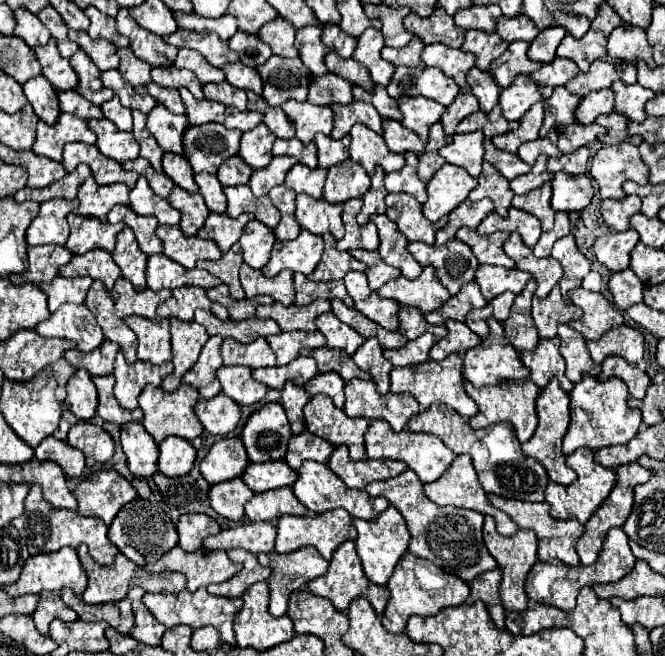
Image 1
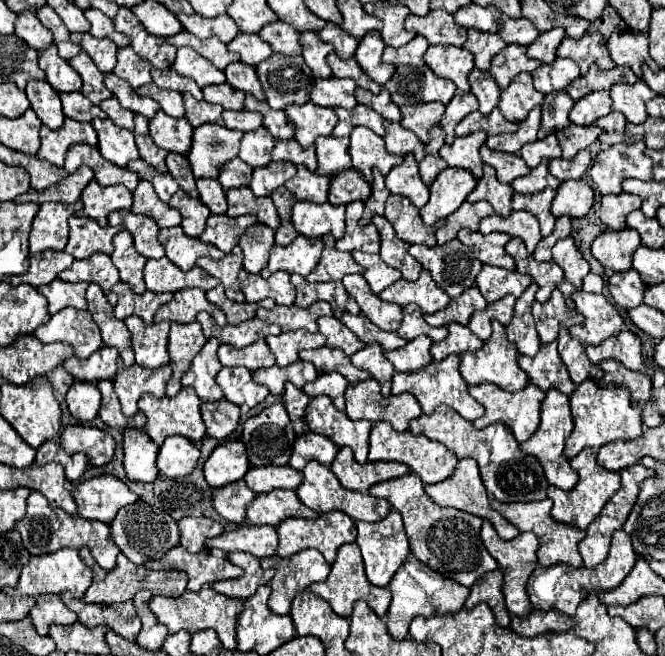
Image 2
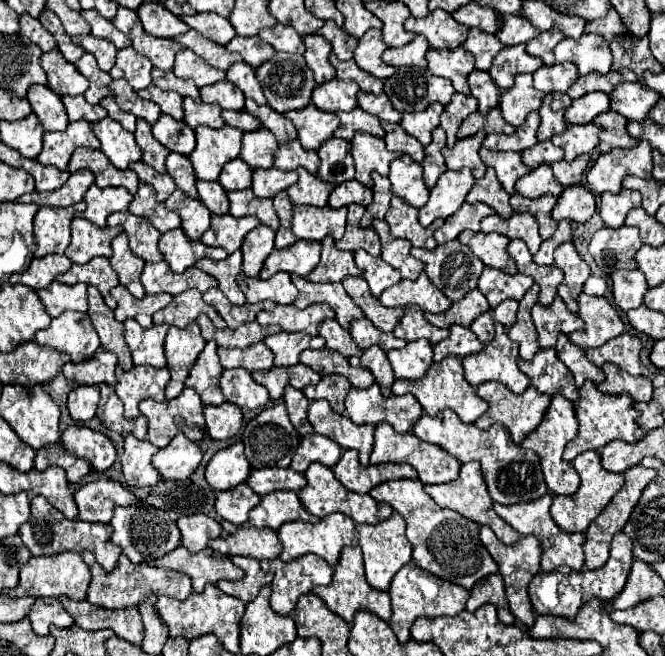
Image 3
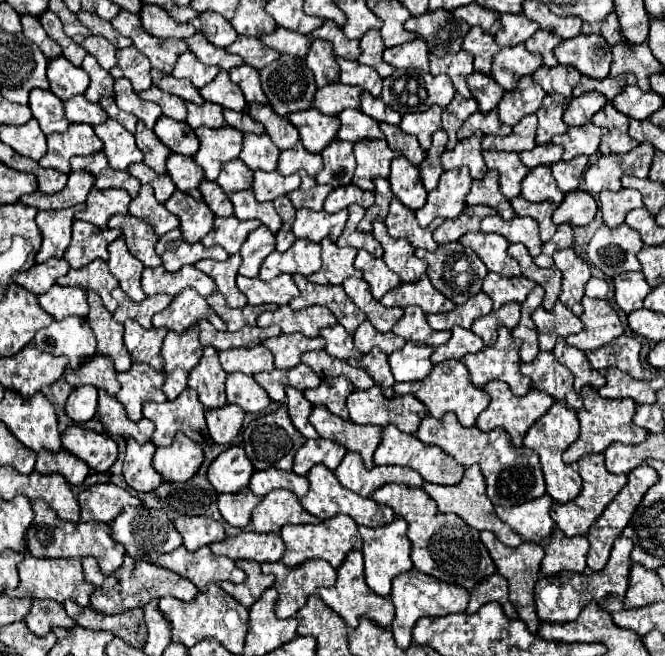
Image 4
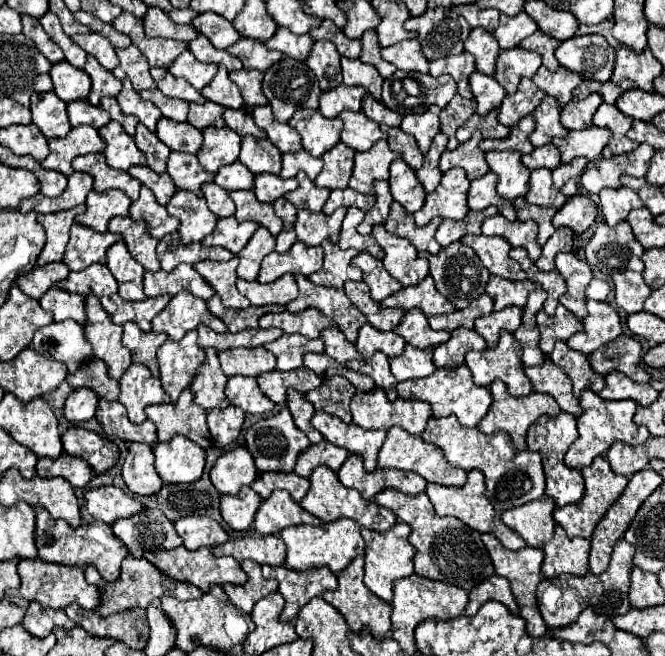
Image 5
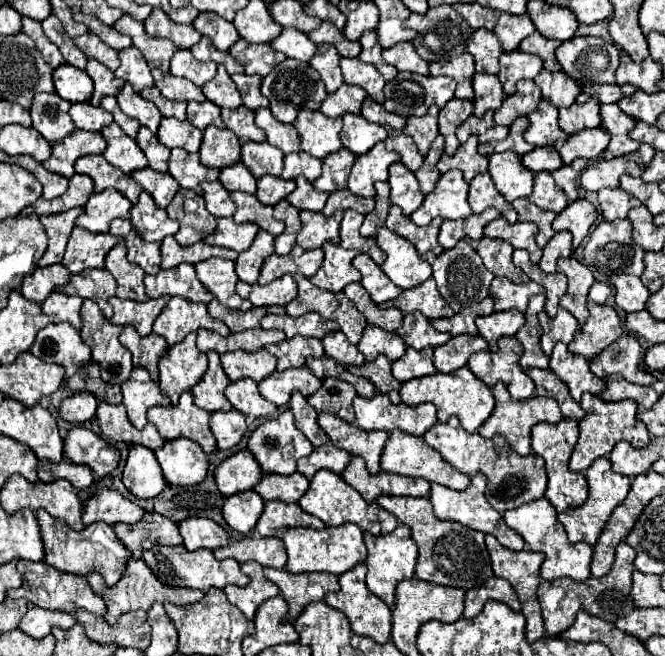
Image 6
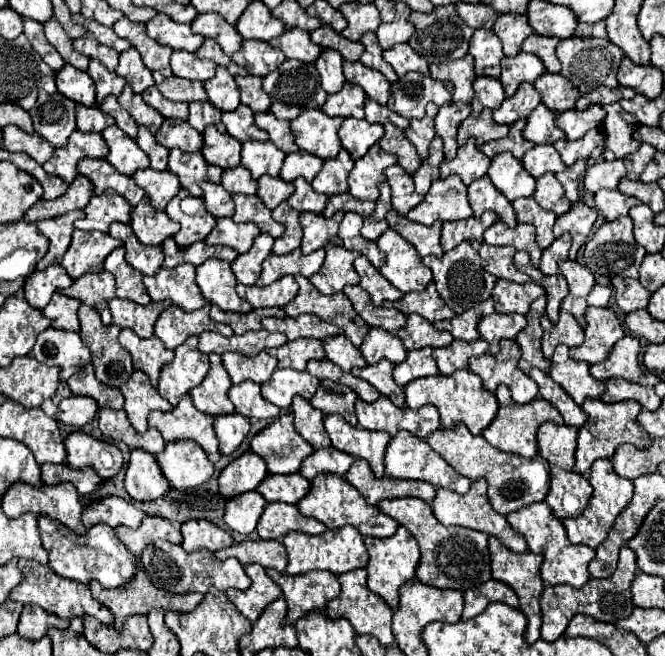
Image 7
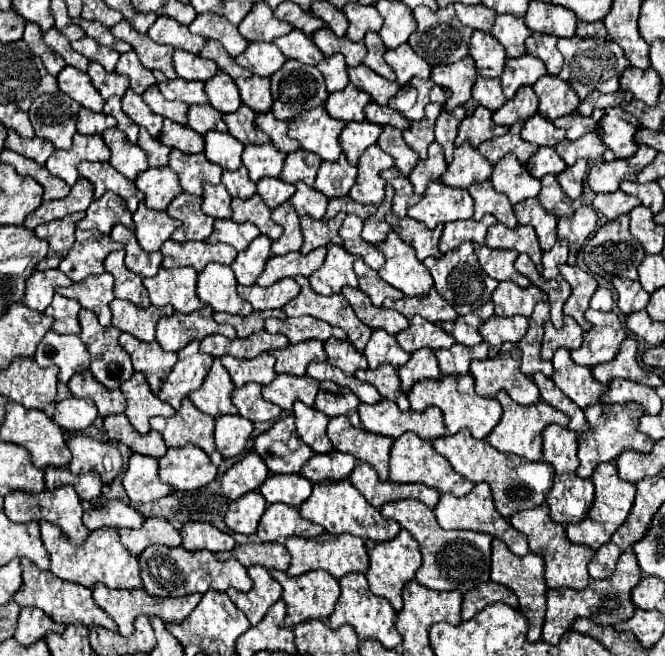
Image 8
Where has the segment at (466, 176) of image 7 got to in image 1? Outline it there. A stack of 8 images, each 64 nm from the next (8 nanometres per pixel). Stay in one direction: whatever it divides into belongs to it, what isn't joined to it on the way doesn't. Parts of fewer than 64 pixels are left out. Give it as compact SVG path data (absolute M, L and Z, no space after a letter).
M480 130L468 134L454 134L454 142L440 148L440 156L454 166L462 166L470 176L478 178L484 158L484 134Z

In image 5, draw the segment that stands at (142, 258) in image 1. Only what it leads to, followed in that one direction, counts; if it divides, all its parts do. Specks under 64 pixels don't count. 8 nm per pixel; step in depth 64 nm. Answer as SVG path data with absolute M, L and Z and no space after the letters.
M118 240L112 244L112 248L108 248L106 266L114 274L118 282L118 294L124 300L146 300L146 294L142 290L144 268L130 256L124 240Z

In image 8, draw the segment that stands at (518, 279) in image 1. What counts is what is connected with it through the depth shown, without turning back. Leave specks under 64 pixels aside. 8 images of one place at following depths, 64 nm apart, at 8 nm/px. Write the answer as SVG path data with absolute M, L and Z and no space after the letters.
M500 282L492 294L492 302L496 304L496 316L530 316L536 302L546 300L546 294L530 284L528 288L520 288L514 282Z

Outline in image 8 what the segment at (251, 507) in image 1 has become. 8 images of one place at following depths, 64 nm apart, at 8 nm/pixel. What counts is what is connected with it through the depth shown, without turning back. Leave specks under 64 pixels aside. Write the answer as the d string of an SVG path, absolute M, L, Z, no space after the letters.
M270 504L260 518L256 536L262 542L284 542L288 536L316 538L322 532L322 526L304 520L296 508L286 504Z

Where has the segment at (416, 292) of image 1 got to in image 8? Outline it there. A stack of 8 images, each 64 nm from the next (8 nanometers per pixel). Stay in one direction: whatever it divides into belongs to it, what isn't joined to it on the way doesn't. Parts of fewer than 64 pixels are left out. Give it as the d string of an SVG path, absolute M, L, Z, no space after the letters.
M432 288L428 296L412 296L412 298L402 298L402 300L384 300L384 308L394 308L402 312L406 318L412 318L420 314L422 318L430 322L444 322L444 320L454 320L458 314L454 308L442 300L442 296Z

